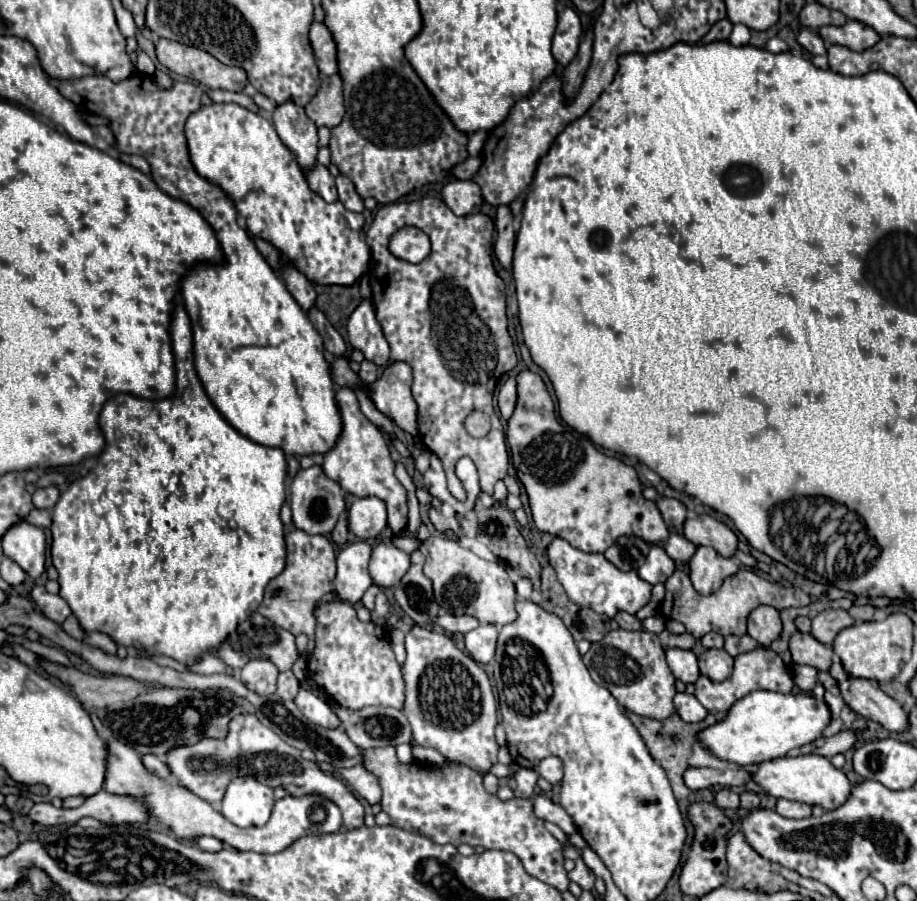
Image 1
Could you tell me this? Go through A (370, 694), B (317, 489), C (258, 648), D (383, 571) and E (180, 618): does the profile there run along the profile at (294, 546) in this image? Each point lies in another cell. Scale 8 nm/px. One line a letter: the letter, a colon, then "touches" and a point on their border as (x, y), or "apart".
A: touches (316, 617)
B: touches (312, 534)
C: touches (275, 623)
D: apart
E: touches (276, 575)

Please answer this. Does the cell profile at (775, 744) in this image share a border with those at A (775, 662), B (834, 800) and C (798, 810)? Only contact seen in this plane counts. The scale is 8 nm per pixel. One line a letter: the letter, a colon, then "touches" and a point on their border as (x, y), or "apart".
A: touches (759, 690)
B: touches (773, 759)
C: apart

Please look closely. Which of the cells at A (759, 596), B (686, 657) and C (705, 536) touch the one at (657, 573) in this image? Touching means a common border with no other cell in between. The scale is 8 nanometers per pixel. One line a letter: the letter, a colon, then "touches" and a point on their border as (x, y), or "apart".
A: touches (670, 575)
B: apart
C: apart

